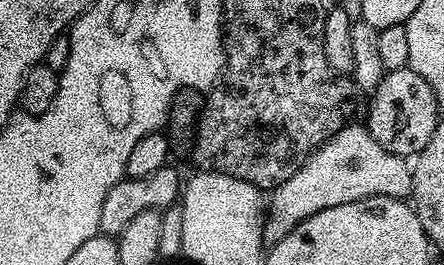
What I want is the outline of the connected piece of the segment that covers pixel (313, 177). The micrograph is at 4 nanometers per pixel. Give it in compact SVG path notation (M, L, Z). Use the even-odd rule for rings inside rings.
M346 124L341 130L315 150L307 160L289 177L289 181L281 181L270 192L271 204L266 204L263 219L263 242L270 245L281 241L281 237L289 237L301 221L313 217L313 213L321 213L321 209L332 208L333 205L348 204L349 201L363 200L369 196L393 196L408 198L412 189L411 167L404 156L389 153L366 129L364 124Z

